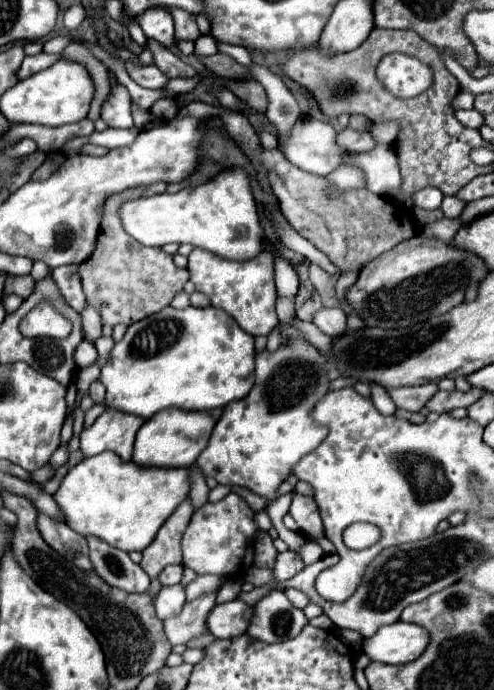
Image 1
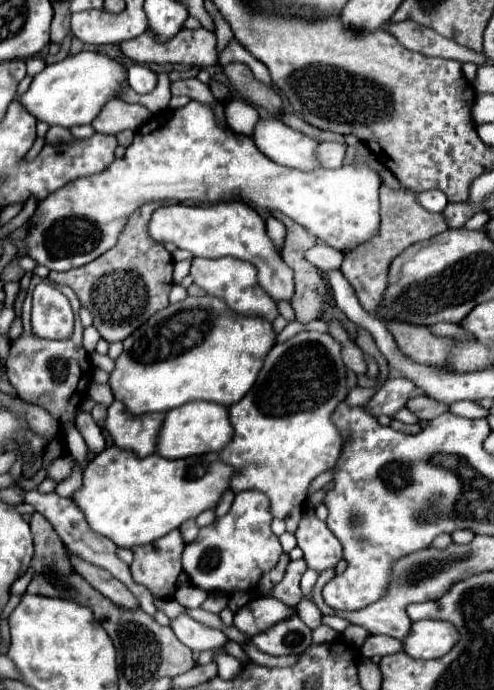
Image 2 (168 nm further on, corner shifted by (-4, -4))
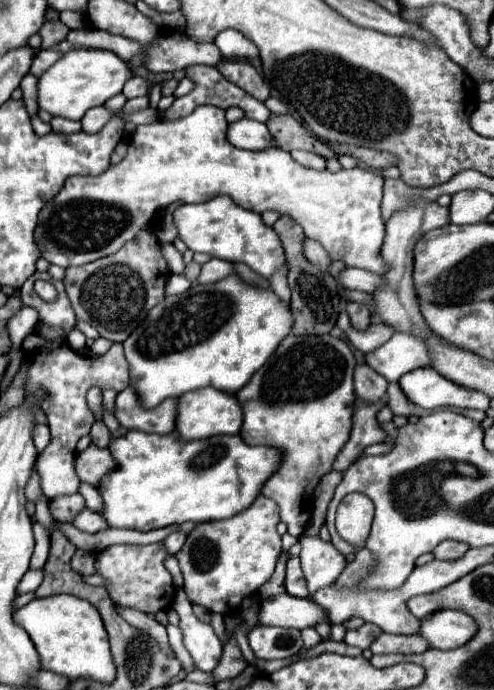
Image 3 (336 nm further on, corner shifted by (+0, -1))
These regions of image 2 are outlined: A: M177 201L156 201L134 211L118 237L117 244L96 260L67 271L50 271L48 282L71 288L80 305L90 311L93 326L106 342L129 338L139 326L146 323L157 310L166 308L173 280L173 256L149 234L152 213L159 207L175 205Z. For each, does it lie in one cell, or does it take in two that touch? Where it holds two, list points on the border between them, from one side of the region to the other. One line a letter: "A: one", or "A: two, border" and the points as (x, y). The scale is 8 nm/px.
A: one

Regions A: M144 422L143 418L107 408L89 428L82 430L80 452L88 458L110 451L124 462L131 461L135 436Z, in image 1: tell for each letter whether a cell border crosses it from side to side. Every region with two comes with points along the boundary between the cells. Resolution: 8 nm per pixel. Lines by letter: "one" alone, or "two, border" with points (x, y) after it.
A: one

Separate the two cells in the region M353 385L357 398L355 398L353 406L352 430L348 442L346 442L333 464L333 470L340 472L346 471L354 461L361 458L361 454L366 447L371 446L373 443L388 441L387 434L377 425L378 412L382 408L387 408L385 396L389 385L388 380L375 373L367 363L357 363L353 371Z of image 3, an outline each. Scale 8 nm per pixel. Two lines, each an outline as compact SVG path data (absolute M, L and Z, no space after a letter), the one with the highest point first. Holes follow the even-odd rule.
M357 363L353 371L353 385L357 399L371 402L385 398L389 382L367 363Z
M355 398L352 415L352 430L346 445L334 460L333 470L344 472L354 461L361 458L366 447L373 443L388 441L387 434L377 425L378 412L387 408L385 398L366 401Z

